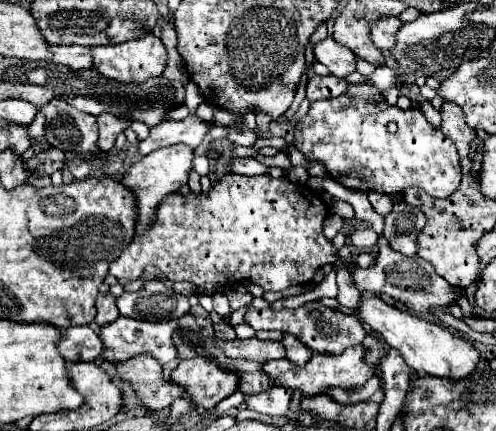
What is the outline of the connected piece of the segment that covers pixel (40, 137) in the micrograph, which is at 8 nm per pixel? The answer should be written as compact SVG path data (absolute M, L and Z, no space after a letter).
M37 111L33 123L27 127L27 131L29 131L29 137L31 137L31 147L45 141L45 115L41 111Z

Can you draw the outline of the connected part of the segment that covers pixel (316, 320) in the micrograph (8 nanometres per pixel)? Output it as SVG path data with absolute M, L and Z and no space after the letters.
M309 301L297 309L281 309L281 311L249 309L245 313L245 323L249 327L253 327L255 331L273 329L273 331L291 333L297 339L301 339L301 343L305 343L305 347L309 347L313 353L325 353L325 355L339 355L347 347L361 345L365 339L365 329L361 327L361 323L355 317L345 315L341 311L327 309L319 301Z

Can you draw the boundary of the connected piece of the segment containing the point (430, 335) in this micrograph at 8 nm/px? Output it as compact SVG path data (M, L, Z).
M361 293L361 305L359 305L361 317L371 325L373 331L381 333L389 347L395 347L401 351L405 363L419 375L433 375L441 379L449 379L453 383L463 381L475 373L475 367L479 363L479 351L473 343L453 335L451 331L429 323L425 319L419 319L415 315L403 313L397 307L387 305L377 295Z

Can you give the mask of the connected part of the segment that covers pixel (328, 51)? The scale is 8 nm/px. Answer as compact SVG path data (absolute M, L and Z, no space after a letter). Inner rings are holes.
M325 37L321 43L313 47L315 61L323 63L331 75L335 77L347 77L355 71L355 55L347 47L339 45L333 37Z

